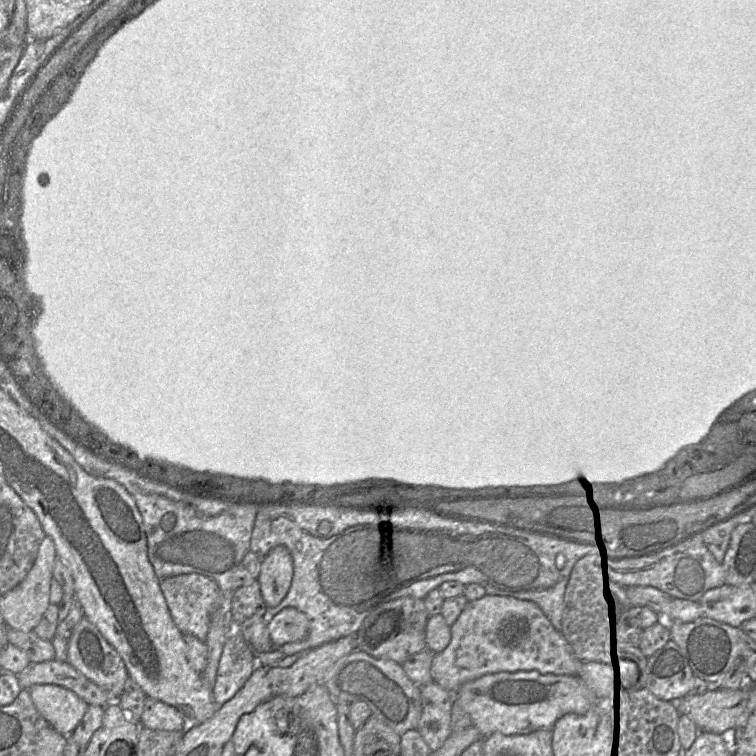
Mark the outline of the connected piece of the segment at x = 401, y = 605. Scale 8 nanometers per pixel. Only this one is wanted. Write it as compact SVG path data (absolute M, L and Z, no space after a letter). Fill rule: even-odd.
M401 598L374 609L356 633L357 649L372 657L403 664L410 656L427 648L426 625L429 614L425 602L417 598Z

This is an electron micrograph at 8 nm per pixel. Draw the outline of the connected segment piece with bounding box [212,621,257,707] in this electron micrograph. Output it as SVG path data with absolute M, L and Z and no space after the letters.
M235 623L228 633L219 661L213 699L222 706L242 688L257 666L257 658Z

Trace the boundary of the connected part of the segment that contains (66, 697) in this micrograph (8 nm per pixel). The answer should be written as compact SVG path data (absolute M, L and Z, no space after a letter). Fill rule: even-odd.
M37 684L28 689L42 717L61 735L73 733L88 704L74 692L54 684Z

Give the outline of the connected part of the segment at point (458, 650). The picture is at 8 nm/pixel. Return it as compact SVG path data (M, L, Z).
M485 595L468 602L457 621L451 626L451 641L441 652L434 653L431 665L432 682L454 694L463 684L486 674L536 670L542 674L576 675L583 665L571 646L541 608L532 601L510 596Z

